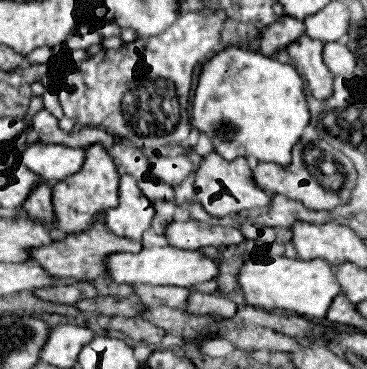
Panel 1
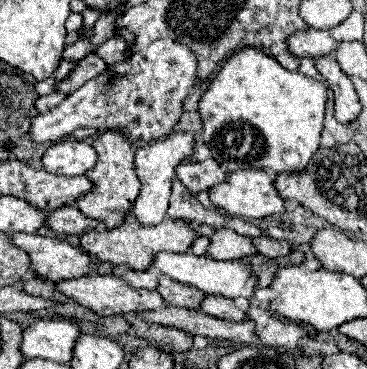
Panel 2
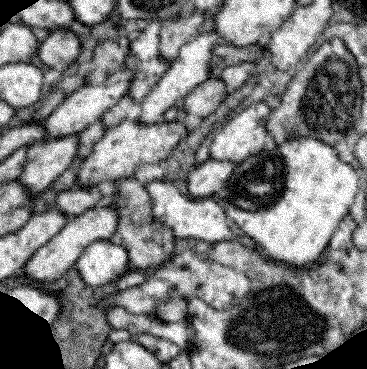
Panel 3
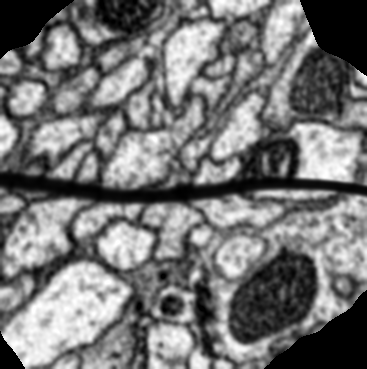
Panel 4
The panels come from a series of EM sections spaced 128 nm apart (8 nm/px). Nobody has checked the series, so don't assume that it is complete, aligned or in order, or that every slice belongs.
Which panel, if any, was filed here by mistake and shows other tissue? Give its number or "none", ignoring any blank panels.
none

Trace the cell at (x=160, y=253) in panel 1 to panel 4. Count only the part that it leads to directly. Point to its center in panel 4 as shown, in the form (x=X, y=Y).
(x=189, y=46)

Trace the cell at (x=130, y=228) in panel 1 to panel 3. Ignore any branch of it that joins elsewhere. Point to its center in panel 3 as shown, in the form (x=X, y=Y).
(x=202, y=218)

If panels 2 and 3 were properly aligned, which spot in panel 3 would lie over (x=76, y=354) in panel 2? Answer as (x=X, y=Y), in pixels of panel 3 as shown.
(x=7, y=90)

